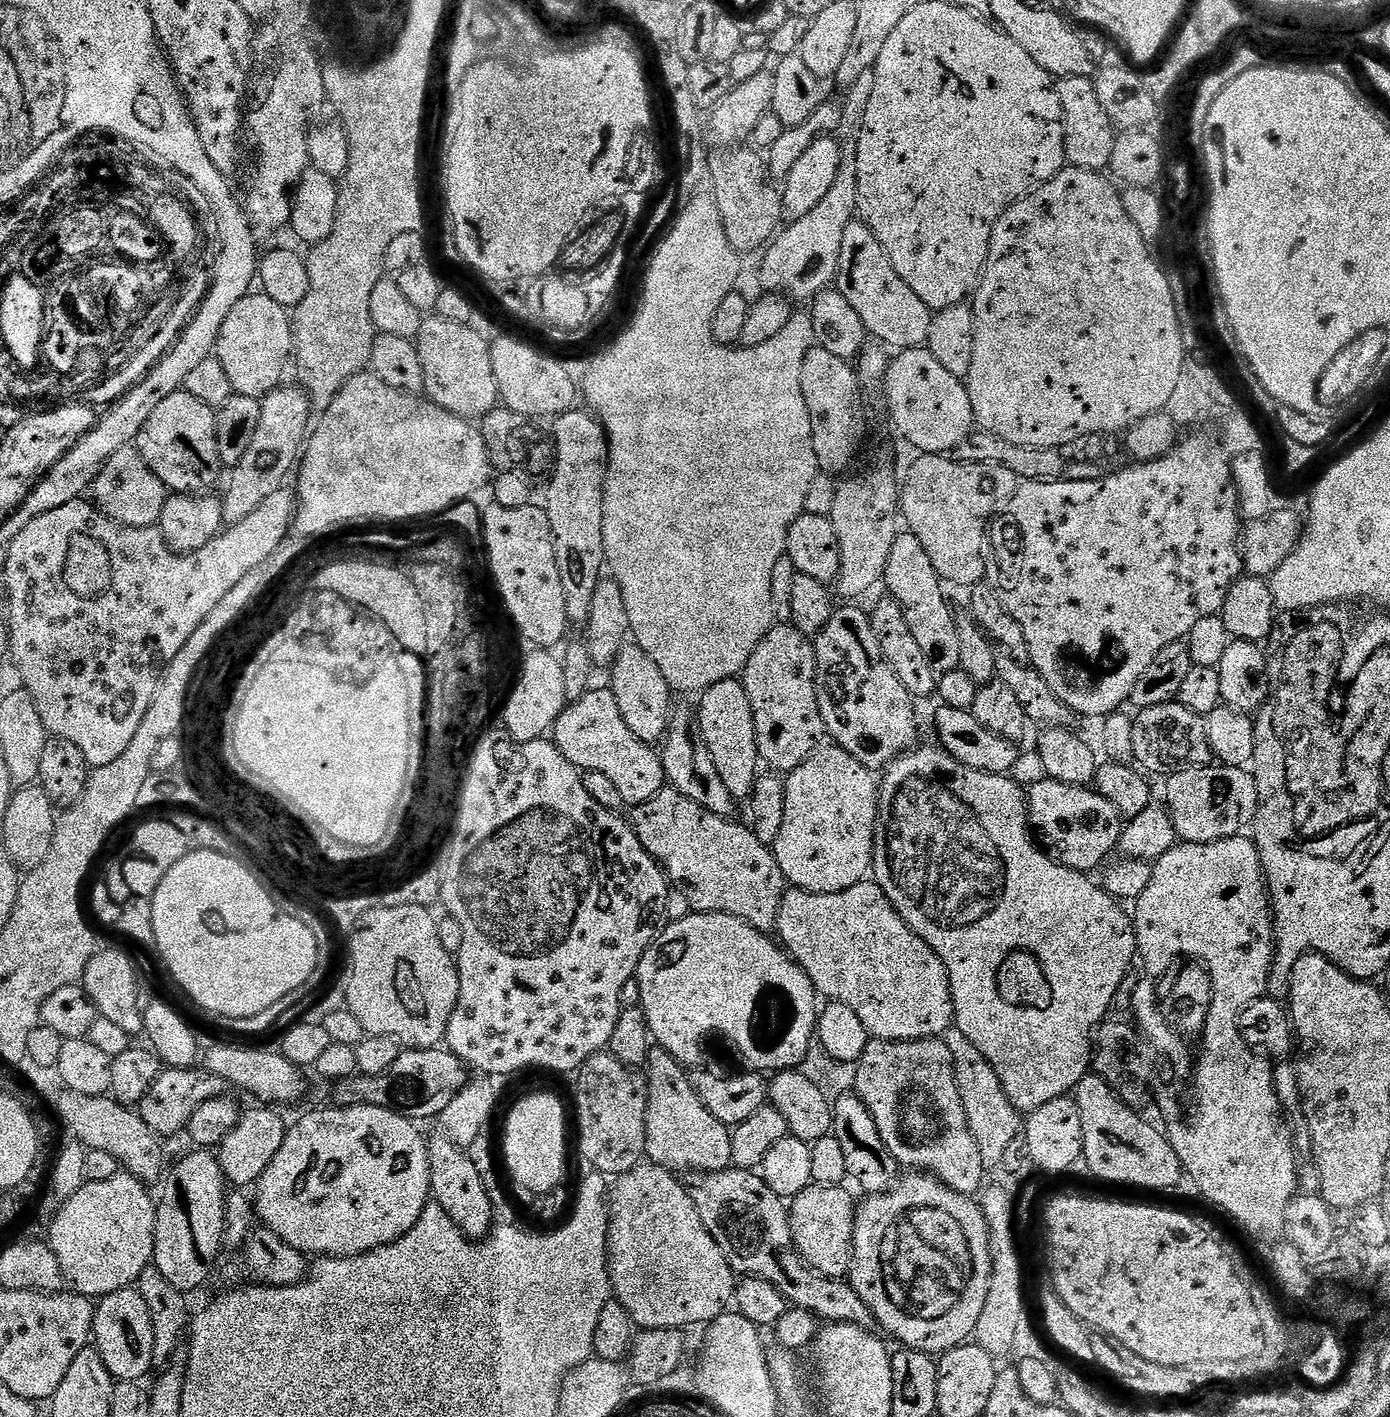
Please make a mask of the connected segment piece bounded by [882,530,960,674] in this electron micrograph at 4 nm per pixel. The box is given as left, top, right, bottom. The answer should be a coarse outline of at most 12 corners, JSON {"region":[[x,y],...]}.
{"region":[[914,533],[890,546],[882,581],[930,666],[960,666],[957,617]]}

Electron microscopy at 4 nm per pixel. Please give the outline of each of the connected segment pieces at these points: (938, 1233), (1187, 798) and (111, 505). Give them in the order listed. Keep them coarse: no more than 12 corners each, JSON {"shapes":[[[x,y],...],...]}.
{"shapes":[[[908,1174],[856,1209],[853,1290],[905,1349],[973,1339],[979,1203]],[[1247,767],[1185,768],[1167,777],[1177,837],[1239,836],[1260,805]],[[139,448],[118,450],[94,503],[131,528],[159,521],[169,489]]]}

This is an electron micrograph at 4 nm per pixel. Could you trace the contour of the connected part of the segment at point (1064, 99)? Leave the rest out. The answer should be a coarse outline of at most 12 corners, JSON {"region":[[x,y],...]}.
{"region":[[1095,79],[1055,85],[1064,111],[1065,161],[1103,173],[1118,129]]}

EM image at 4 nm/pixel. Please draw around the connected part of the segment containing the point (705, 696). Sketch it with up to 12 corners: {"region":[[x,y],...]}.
{"region":[[744,685],[699,693],[700,733],[718,778],[747,801],[762,761]]}

